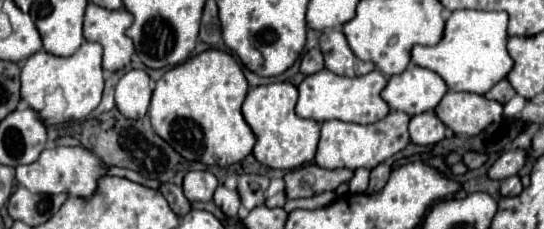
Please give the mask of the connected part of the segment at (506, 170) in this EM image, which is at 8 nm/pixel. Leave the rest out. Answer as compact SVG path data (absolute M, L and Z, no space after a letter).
M508 150L504 152L490 168L488 176L494 178L494 180L504 180L508 176L514 176L518 174L518 170L524 166L526 162L526 156L528 156L528 150Z

